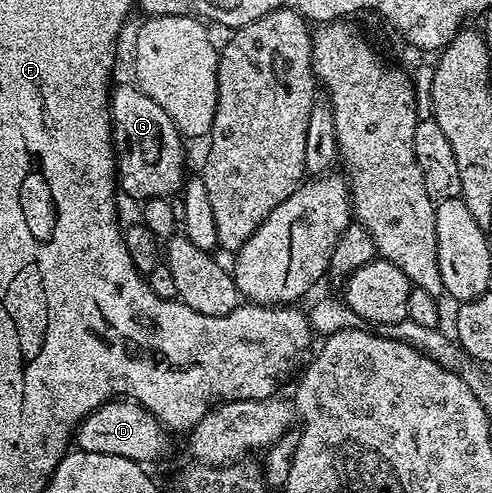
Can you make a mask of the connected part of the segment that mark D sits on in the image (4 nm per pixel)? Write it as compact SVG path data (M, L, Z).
M115 398L110 403L88 414L79 424L76 444L83 452L112 454L150 466L153 460L162 460L170 452L171 433L147 408L126 398Z

